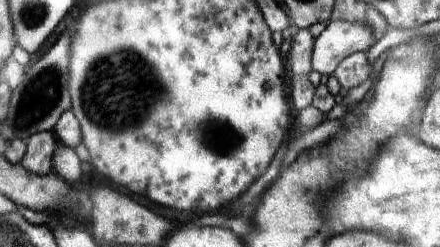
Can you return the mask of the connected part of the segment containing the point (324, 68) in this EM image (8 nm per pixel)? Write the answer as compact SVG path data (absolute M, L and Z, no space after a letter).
M330 20L312 44L312 70L320 76L332 76L342 60L354 52L368 52L374 34L362 24L346 20Z

